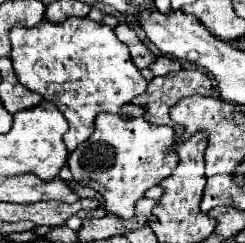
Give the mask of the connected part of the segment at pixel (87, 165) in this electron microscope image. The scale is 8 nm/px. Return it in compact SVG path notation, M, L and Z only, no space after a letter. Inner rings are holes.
M126 103L118 113L102 113L96 117L94 133L70 153L68 165L74 181L80 183L82 179L90 179L90 185L102 193L108 213L128 219L134 215L138 199L176 169L178 155L174 145L176 133L172 127L148 123L142 105Z

